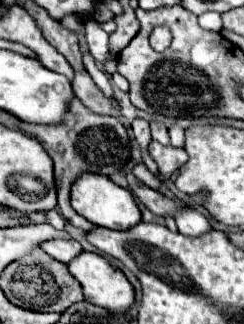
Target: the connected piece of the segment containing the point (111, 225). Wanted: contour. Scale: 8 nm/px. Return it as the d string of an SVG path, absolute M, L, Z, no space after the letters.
M83 174L83 178L77 178L71 190L71 206L77 214L93 222L95 226L103 226L109 230L129 230L141 222L141 210L133 198L133 194L109 178L101 178L97 174Z

